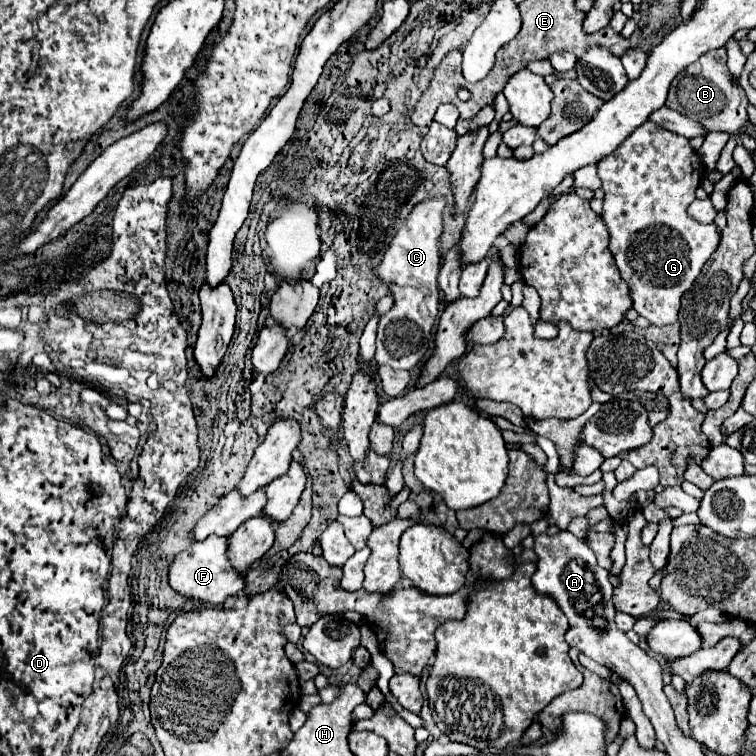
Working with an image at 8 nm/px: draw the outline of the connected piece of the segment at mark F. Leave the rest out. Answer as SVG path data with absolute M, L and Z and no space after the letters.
M209 536L203 542L195 542L183 552L179 552L169 566L167 578L169 578L169 586L177 594L211 606L221 604L229 596L239 596L245 588L245 578L233 574L233 570L229 570L229 564L225 562L225 538L217 538L217 536Z

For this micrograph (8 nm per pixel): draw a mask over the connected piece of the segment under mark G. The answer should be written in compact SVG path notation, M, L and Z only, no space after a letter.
M643 122L597 168L605 192L601 218L609 232L609 252L629 284L633 310L653 326L677 322L681 296L719 244L717 226L701 224L687 212L705 174L701 158L687 138Z

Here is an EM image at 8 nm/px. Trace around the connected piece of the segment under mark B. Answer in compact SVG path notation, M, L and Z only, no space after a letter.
M725 48L709 50L697 62L687 66L681 74L675 76L669 88L665 106L701 122L709 132L729 132L737 134L747 124L747 96L745 90L735 82L727 68Z

